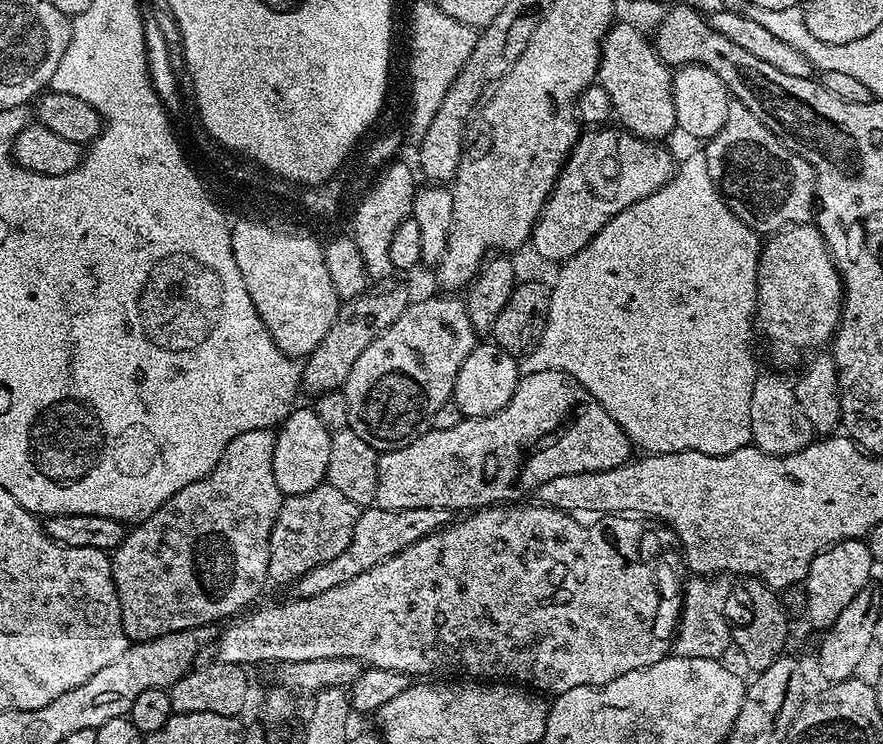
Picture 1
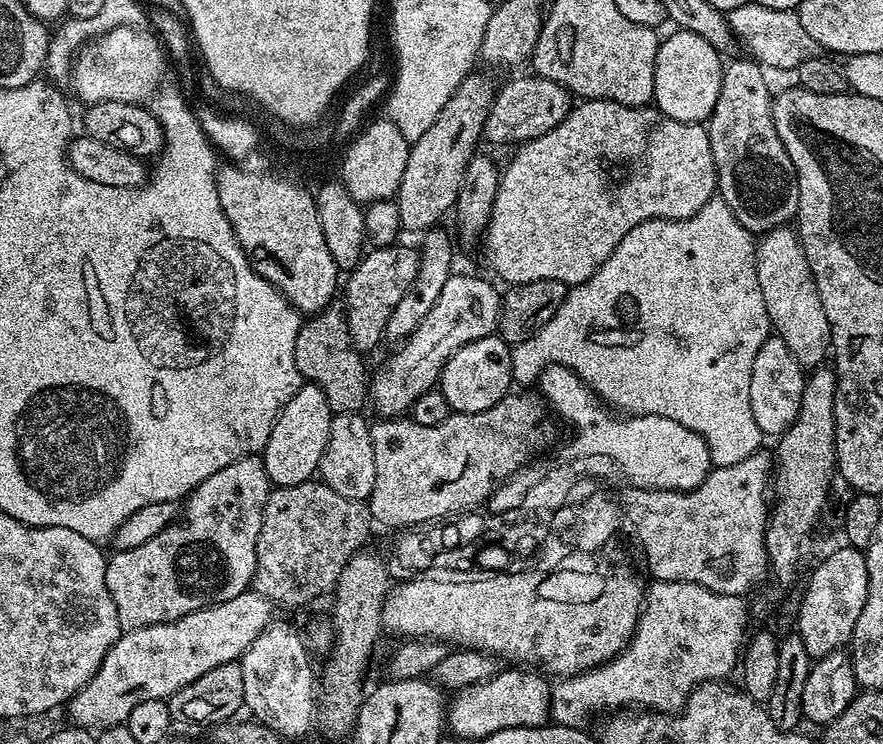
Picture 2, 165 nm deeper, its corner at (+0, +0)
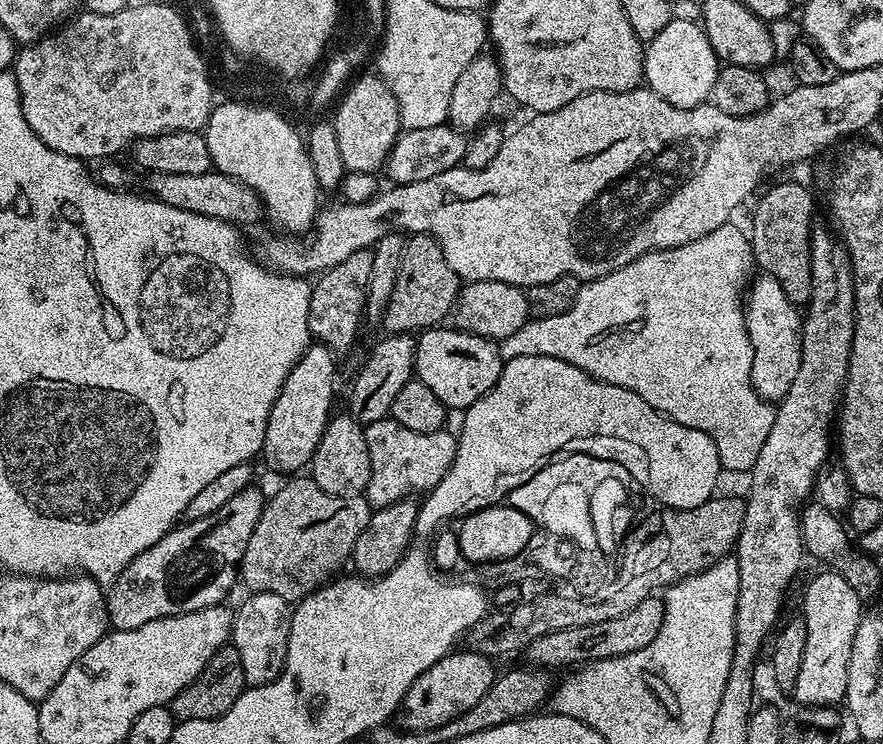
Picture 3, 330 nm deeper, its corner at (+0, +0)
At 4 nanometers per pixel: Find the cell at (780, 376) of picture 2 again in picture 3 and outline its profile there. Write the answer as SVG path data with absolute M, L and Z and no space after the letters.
M757 275L746 292L746 330L752 347L752 385L761 400L778 402L790 390L798 366L802 366L804 322L797 305L786 298L786 290L778 286L773 276Z

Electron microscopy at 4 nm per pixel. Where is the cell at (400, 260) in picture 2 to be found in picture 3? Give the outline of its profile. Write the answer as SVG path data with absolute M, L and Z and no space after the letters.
M412 234L407 237L394 294L386 306L382 323L388 334L416 334L443 325L453 315L462 287L459 276L450 270L442 246L433 236Z

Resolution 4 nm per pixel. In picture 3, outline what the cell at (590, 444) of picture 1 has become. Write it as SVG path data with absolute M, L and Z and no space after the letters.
M389 418L364 425L364 433L366 446L370 450L370 482L366 499L373 509L385 508L399 500L415 497L417 495L415 492L420 492L419 494L431 492L434 486L438 486L438 482L442 482L442 478L454 462L456 436L448 433L448 430L441 430L434 434L418 434L414 430L406 430L406 426L398 426L398 422Z

